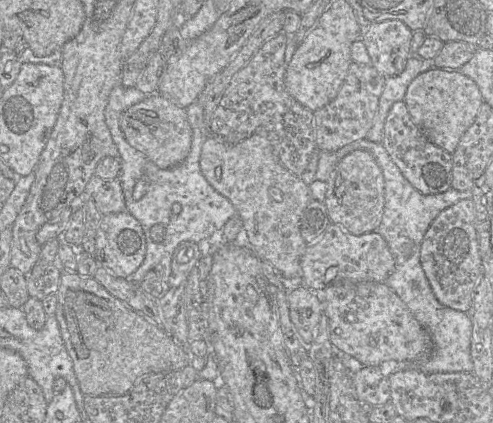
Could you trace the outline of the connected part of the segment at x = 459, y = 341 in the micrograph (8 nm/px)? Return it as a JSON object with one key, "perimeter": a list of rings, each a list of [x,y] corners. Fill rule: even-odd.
{"perimeter":[[[366,138],[347,144],[336,151],[320,151],[315,180],[326,182],[336,164],[345,155],[357,149],[366,150],[372,154],[384,177],[385,203],[382,220],[376,232],[384,238],[395,259],[395,269],[384,283],[407,305],[434,342],[433,352],[425,359],[383,362],[379,366],[381,373],[385,377],[389,377],[394,372],[408,369],[419,370],[424,373],[473,372],[474,364],[471,357],[472,318],[469,313],[455,310],[438,301],[421,265],[422,241],[433,220],[443,210],[458,201],[472,199],[472,192],[458,191],[451,187],[443,193],[422,194],[404,177],[383,144],[372,142]]]}

